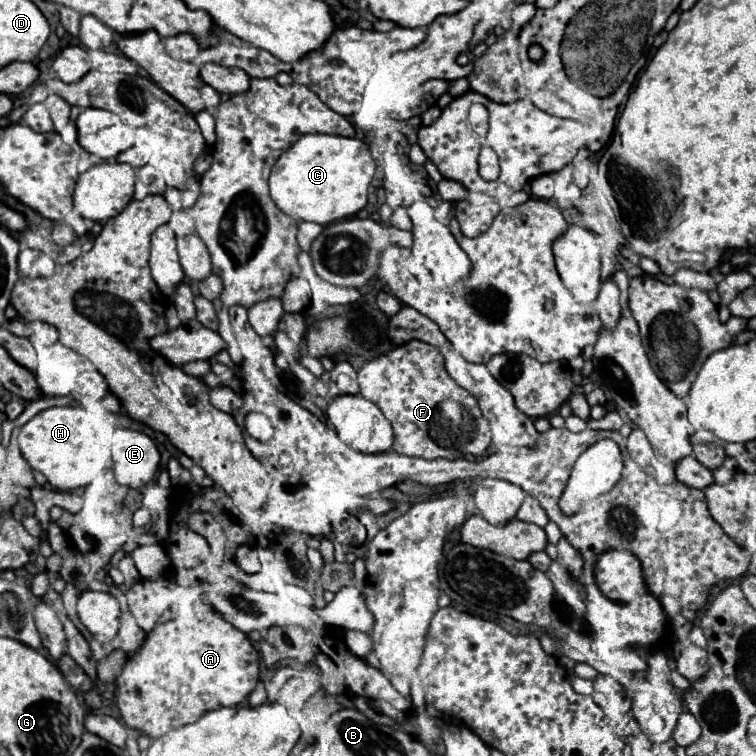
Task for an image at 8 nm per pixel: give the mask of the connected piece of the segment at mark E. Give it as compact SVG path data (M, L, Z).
M118 428L112 440L114 474L122 486L142 488L160 464L160 450L150 436L134 428Z

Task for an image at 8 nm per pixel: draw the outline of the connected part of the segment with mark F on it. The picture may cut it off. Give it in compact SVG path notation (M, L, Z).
M410 340L402 346L396 346L394 350L380 354L372 360L368 360L358 370L358 382L360 382L360 394L364 394L368 400L376 402L380 410L384 412L386 420L392 424L394 430L394 444L392 450L406 456L422 456L422 458L462 458L466 454L480 456L490 446L490 424L484 420L480 408L474 412L476 402L466 390L462 390L446 372L444 372L444 358L436 348L430 344Z

